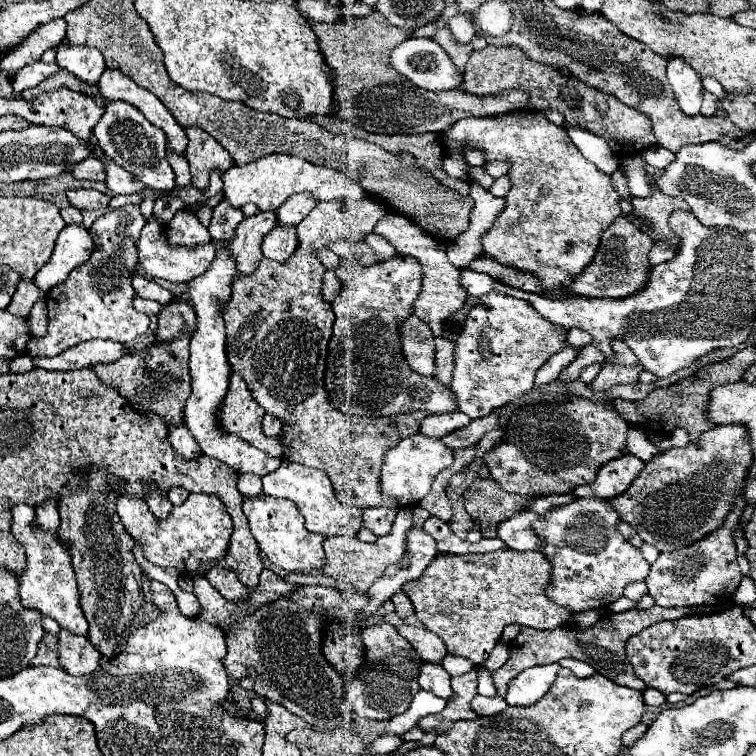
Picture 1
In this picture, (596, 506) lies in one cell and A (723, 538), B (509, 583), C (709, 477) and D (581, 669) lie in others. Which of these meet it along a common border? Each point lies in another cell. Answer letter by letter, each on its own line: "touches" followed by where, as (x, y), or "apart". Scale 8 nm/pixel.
A: touches (648, 572)
B: touches (549, 581)
C: touches (615, 510)
D: apart

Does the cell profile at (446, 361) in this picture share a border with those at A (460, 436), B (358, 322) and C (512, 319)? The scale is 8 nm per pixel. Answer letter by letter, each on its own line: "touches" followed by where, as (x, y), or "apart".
A: apart
B: touches (440, 382)
C: touches (454, 364)

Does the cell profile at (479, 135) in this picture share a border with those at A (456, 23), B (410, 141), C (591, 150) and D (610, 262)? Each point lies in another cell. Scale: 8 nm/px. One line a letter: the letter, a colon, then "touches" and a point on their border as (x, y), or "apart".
A: apart
B: touches (442, 141)
C: touches (582, 154)
D: touches (593, 257)

